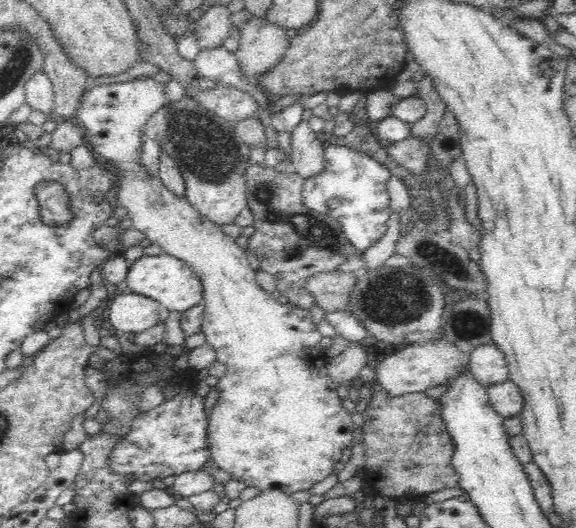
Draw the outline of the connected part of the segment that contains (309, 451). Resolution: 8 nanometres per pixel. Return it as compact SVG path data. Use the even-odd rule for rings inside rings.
M140 77L127 82L110 83L105 85L90 86L84 90L77 111L75 112L77 124L81 126L85 138L85 144L95 155L99 162L109 164L111 170L114 171L115 178L118 180L118 206L124 208L128 212L127 219L124 224L133 227L144 237L148 239L152 245L159 246L162 253L172 256L178 260L182 260L195 276L201 280L203 284L203 298L204 298L204 316L202 322L202 333L206 337L206 344L211 346L216 351L217 361L227 365L226 374L218 379L216 388L219 390L219 398L216 406L212 408L210 416L208 417L207 426L207 443L212 459L223 471L231 474L231 479L243 482L247 487L256 488L260 492L270 491L272 488L278 488L288 495L296 492L309 491L318 482L322 482L326 476L332 474L336 462L340 461L342 450L353 446L352 432L354 432L355 425L352 423L351 414L346 411L342 406L342 401L336 393L336 383L326 375L327 357L324 354L324 348L321 347L322 334L316 329L316 324L312 321L312 316L308 309L296 307L289 302L281 304L274 299L270 293L265 292L255 281L255 271L249 267L249 263L245 251L239 246L234 239L228 234L225 234L222 228L212 223L208 218L202 217L193 207L189 205L186 199L180 199L170 192L166 185L160 180L158 174L156 176L150 175L144 165L140 163L142 160L142 137L144 137L144 126L148 120L153 116L154 112L160 110L165 104L167 99L164 91L165 77Z

